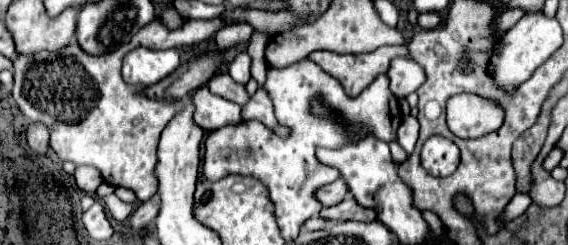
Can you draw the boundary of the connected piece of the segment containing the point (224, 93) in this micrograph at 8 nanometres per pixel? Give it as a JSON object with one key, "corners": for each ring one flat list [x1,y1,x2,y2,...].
{"corners":[[228,72,216,74,216,76,208,82,208,88,210,88,210,92,214,92,214,94,218,94,218,96,222,96,222,98,228,98,228,100,240,104,240,106,244,106,244,104,250,100,250,96,248,96,248,92,246,92,246,86,234,82]]}

